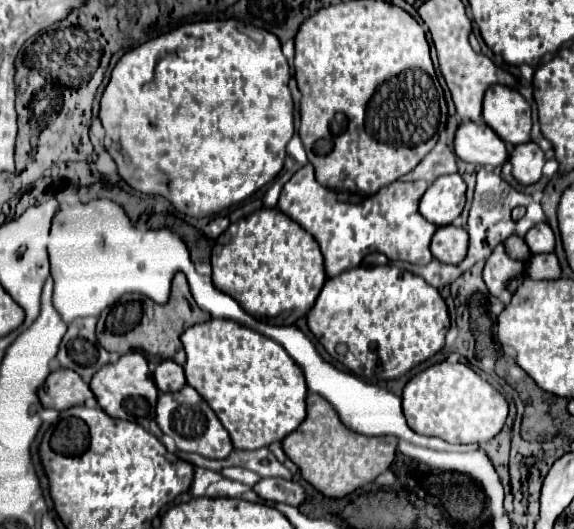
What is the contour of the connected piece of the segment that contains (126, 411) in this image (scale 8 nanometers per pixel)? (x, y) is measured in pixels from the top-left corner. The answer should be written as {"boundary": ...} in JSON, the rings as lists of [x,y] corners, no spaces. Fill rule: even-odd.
{"boundary":[[[138,352],[124,354],[118,358],[118,362],[106,364],[102,370],[98,370],[98,374],[94,374],[90,388],[92,388],[100,408],[114,418],[140,424],[144,420],[154,420],[154,416],[156,416],[154,410],[156,410],[156,400],[158,400],[158,388],[154,384],[146,358]]]}

